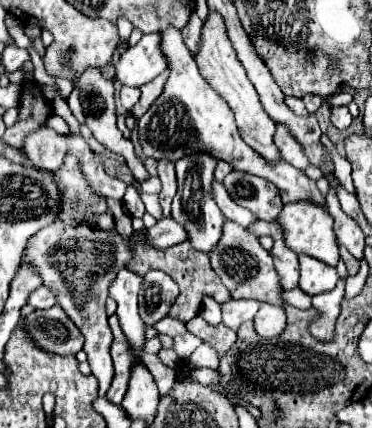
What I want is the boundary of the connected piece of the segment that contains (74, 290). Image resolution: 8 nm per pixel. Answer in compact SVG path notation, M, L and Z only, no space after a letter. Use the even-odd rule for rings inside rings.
M54 222L28 240L24 254L36 262L36 270L40 270L44 286L56 294L56 302L86 338L84 352L88 356L92 374L100 382L98 394L106 396L114 376L110 358L112 332L106 322L106 300L110 296L108 286L112 284L112 278L116 278L116 270L122 270L132 260L132 238L122 238L114 230L104 230L92 222L78 222L76 226L68 228L64 222Z

